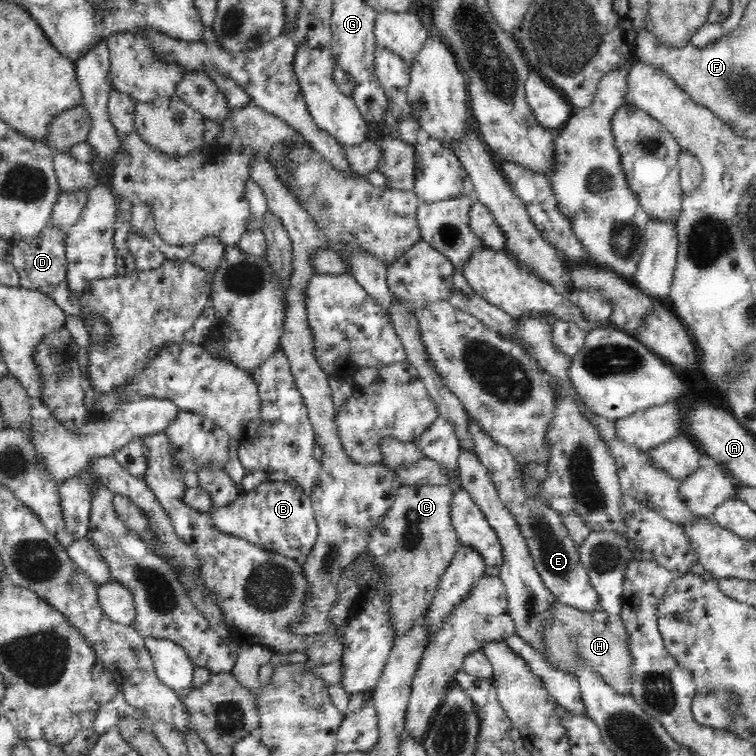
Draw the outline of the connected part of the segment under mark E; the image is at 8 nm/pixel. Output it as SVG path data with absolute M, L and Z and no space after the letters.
M469 416L468 431L474 439L474 451L487 468L492 484L497 488L499 501L506 507L506 511L512 514L523 539L526 540L530 556L533 558L536 570L542 577L545 587L562 604L570 605L581 611L598 610L597 592L591 585L587 570L581 563L579 549L569 537L569 530L564 525L563 518L552 511L549 505L530 495L530 491L524 487L522 480L522 471L520 471L522 464L514 458L509 448L494 442Z

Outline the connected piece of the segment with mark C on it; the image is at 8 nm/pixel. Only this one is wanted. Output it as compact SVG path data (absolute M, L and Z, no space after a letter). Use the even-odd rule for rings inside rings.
M402 485L396 498L391 504L386 516L378 522L371 532L371 539L366 551L373 556L373 562L383 568L383 583L377 586L377 592L385 594L385 604L389 614L389 621L395 638L406 634L412 624L427 611L433 601L442 575L452 562L456 551L461 546L458 535L452 526L451 504L454 496L453 488L448 485Z

